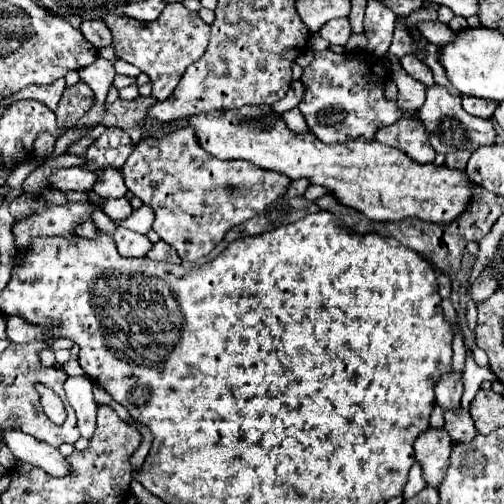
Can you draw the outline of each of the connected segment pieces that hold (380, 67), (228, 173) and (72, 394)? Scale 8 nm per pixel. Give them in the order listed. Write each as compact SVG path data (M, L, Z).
M316 52L300 80L304 84L304 98L298 108L304 114L310 132L322 142L346 142L358 136L372 140L378 128L394 124L404 114L396 100L388 100L384 94L388 70L384 58L376 54Z
M192 126L180 128L160 140L142 138L134 146L134 152L128 156L126 164L122 166L122 174L124 174L124 182L128 184L128 190L134 196L138 196L144 204L152 206L156 214L154 232L158 232L158 236L164 242L174 246L178 256L186 262L196 262L198 258L210 254L210 250L224 238L224 234L230 228L240 226L246 220L260 214L270 202L284 196L292 182L290 178L284 178L284 174L276 174L274 170L260 170L258 166L252 166L250 162L244 160L228 162L228 160L212 158L200 146L196 138L196 130L192 130Z
M72 376L68 382L64 382L64 392L70 402L70 406L76 412L78 428L84 438L92 438L96 428L96 410L98 404L92 398L92 380L88 376Z

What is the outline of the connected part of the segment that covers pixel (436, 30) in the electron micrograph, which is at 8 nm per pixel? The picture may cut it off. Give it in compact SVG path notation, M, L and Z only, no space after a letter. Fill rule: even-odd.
M426 21L419 22L417 24L417 28L430 43L444 46L444 44L449 44L454 41L454 32L448 27L448 25L444 25L440 21Z

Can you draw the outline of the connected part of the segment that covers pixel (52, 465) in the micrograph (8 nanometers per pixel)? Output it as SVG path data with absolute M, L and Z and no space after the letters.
M4 430L4 442L20 462L40 466L46 474L56 478L72 474L72 468L68 466L66 458L46 442L40 442L20 430Z

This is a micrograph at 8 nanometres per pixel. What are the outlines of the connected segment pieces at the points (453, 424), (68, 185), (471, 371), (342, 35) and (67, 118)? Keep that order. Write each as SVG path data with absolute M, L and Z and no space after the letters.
M458 410L458 412L444 412L446 424L444 430L448 432L448 436L452 438L452 444L460 444L460 442L472 442L472 438L478 434L476 426L470 418L468 412Z
M80 166L62 168L50 176L50 186L56 190L92 190L96 178L94 172Z
M468 352L466 354L466 368L464 368L464 374L462 374L462 382L464 382L464 394L462 394L462 408L468 410L470 408L470 402L474 400L476 392L480 390L480 384L482 380L496 380L496 376L492 374L490 368L480 368L472 354Z
M338 18L338 20L332 20L328 22L320 32L318 32L324 40L328 40L330 44L346 44L352 30L350 30L350 24L348 24L348 18Z
M82 80L74 86L66 86L56 108L58 126L74 126L82 118L82 114L92 106L92 96L92 90Z

